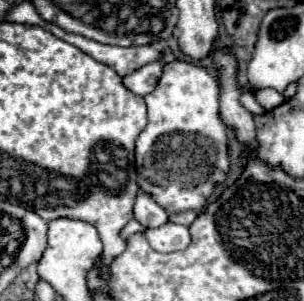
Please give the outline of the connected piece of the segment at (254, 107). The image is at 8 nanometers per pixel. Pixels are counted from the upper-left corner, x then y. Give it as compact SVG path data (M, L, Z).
M249 91L241 95L241 105L243 105L245 109L249 109L253 115L263 115L263 113L265 113L265 109L255 101L253 93L249 93Z

